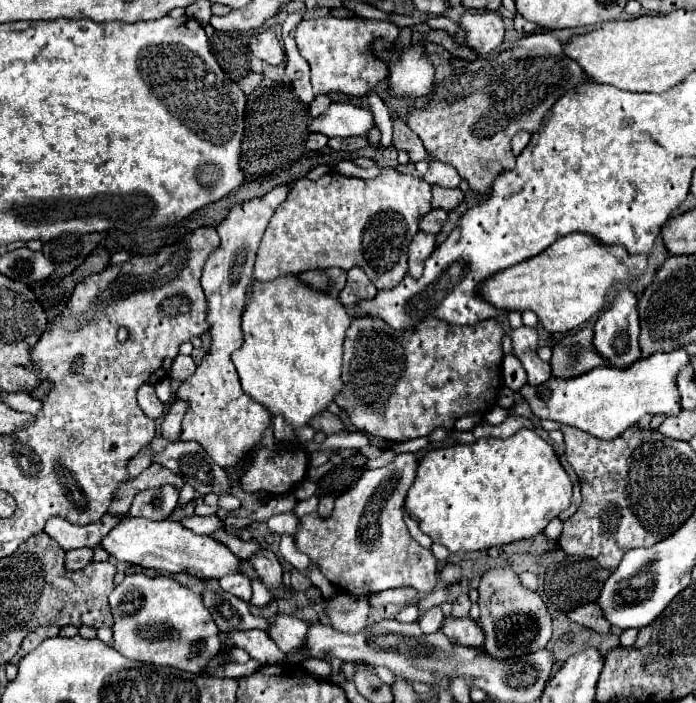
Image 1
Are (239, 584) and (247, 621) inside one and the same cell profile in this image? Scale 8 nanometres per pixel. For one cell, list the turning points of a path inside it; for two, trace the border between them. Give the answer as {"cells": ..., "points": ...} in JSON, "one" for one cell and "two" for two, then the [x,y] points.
{"cells":"two","points":[[218,579],[221,588],[225,592],[234,594],[237,598],[249,603]]}

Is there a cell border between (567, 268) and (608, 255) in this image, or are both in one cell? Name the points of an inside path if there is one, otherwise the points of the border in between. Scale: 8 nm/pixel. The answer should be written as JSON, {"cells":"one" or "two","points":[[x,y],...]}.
{"cells":"one","points":[[590,260]]}

